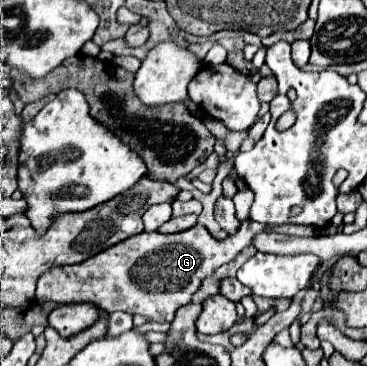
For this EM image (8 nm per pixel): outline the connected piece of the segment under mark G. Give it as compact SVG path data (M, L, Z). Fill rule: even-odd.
M245 220L235 236L227 236L225 240L215 240L203 224L195 224L193 228L177 234L161 234L161 232L141 232L131 236L81 264L71 266L55 266L47 270L37 280L37 300L39 302L93 302L105 312L127 312L141 314L153 322L171 322L173 314L179 306L191 302L191 294L199 288L201 280L213 276L215 270L227 262L231 262L245 246L253 242L259 232L281 232L293 236L317 236L319 230L313 226L267 226L253 220ZM133 268L141 274L141 280L133 278Z

